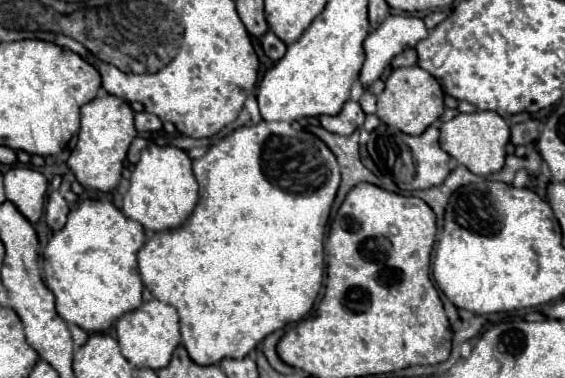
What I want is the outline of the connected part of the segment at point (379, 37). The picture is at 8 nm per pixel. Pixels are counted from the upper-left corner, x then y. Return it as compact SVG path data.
M387 16L387 20L367 36L365 48L365 64L361 68L361 84L367 88L373 84L389 60L409 48L413 48L419 40L427 36L425 22L417 16Z

